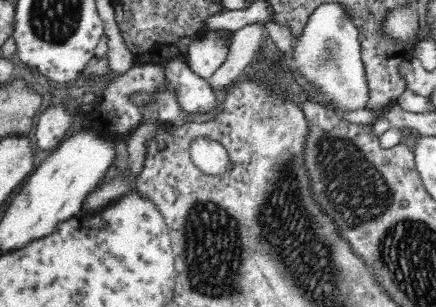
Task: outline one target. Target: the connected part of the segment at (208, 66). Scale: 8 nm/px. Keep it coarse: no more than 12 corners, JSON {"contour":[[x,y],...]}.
{"contour":[[214,31],[188,44],[185,64],[210,79],[226,63],[227,50]]}

